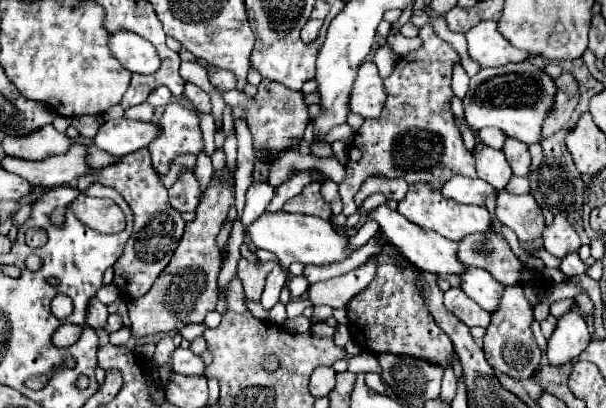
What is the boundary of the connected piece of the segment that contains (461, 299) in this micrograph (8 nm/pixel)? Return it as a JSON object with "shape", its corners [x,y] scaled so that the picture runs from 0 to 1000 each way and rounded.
{"shape":[[[741,706],[734,716],[734,755],[748,765],[761,789],[771,799],[797,799],[804,804],[804,789],[810,770],[787,750],[761,706]]]}

